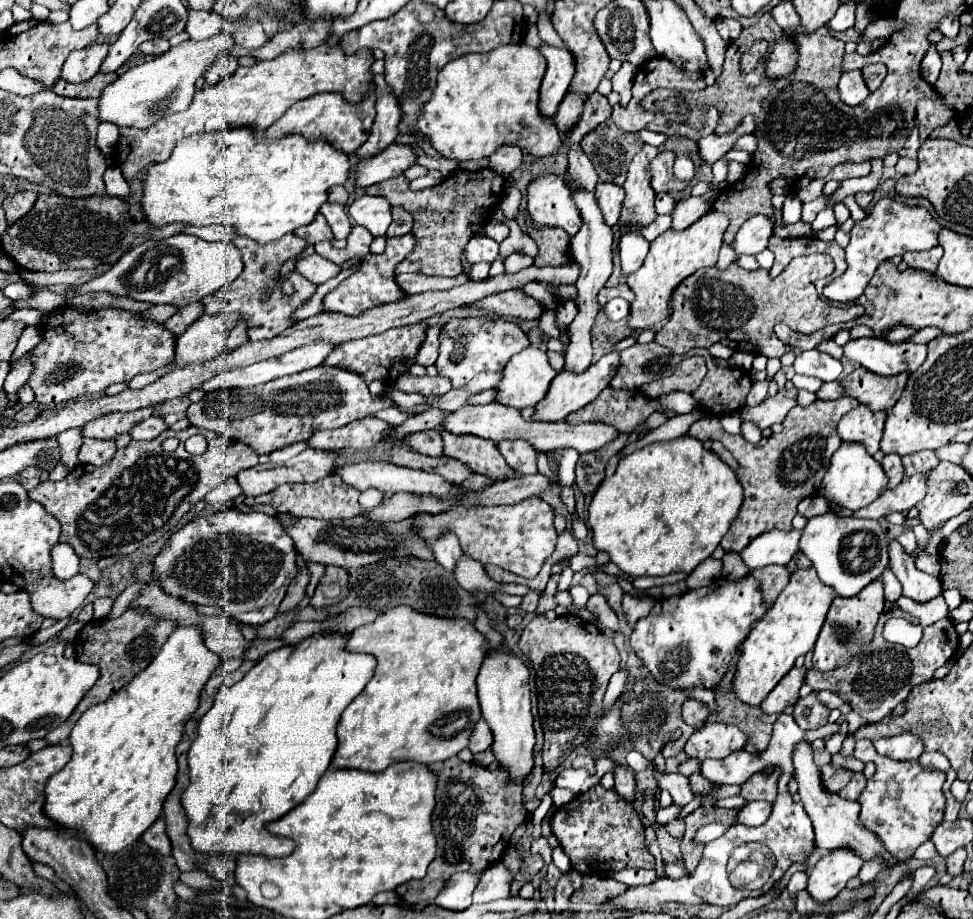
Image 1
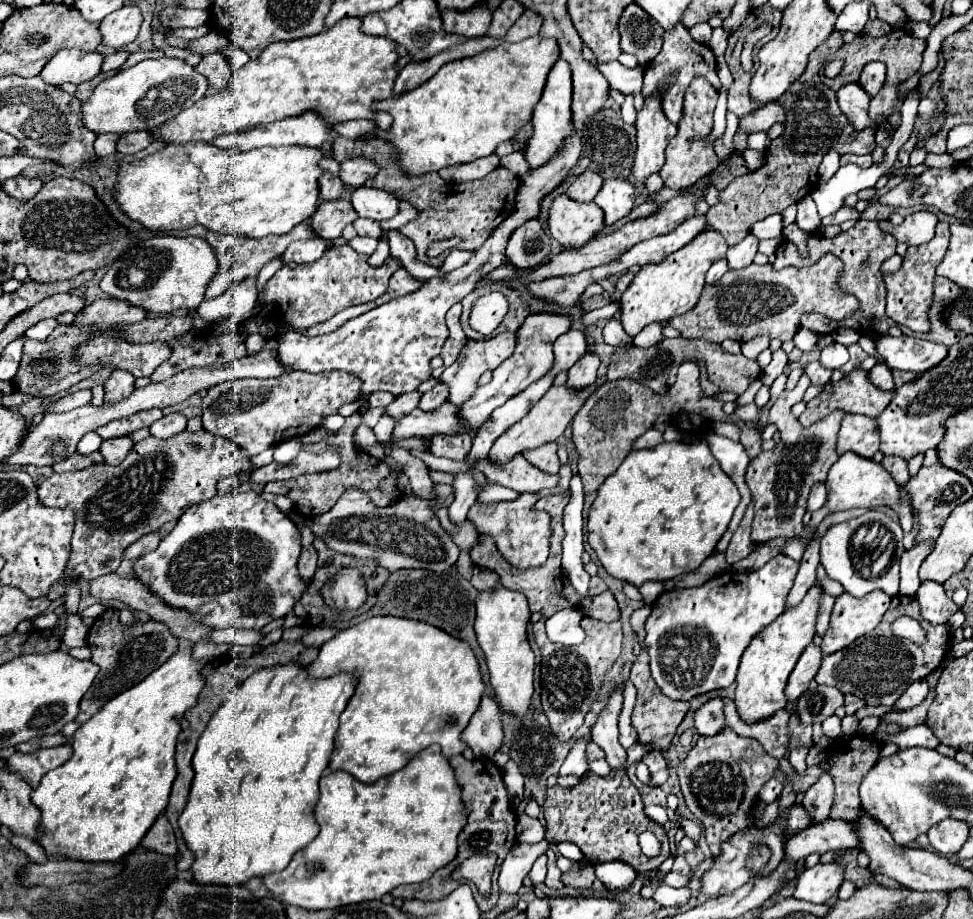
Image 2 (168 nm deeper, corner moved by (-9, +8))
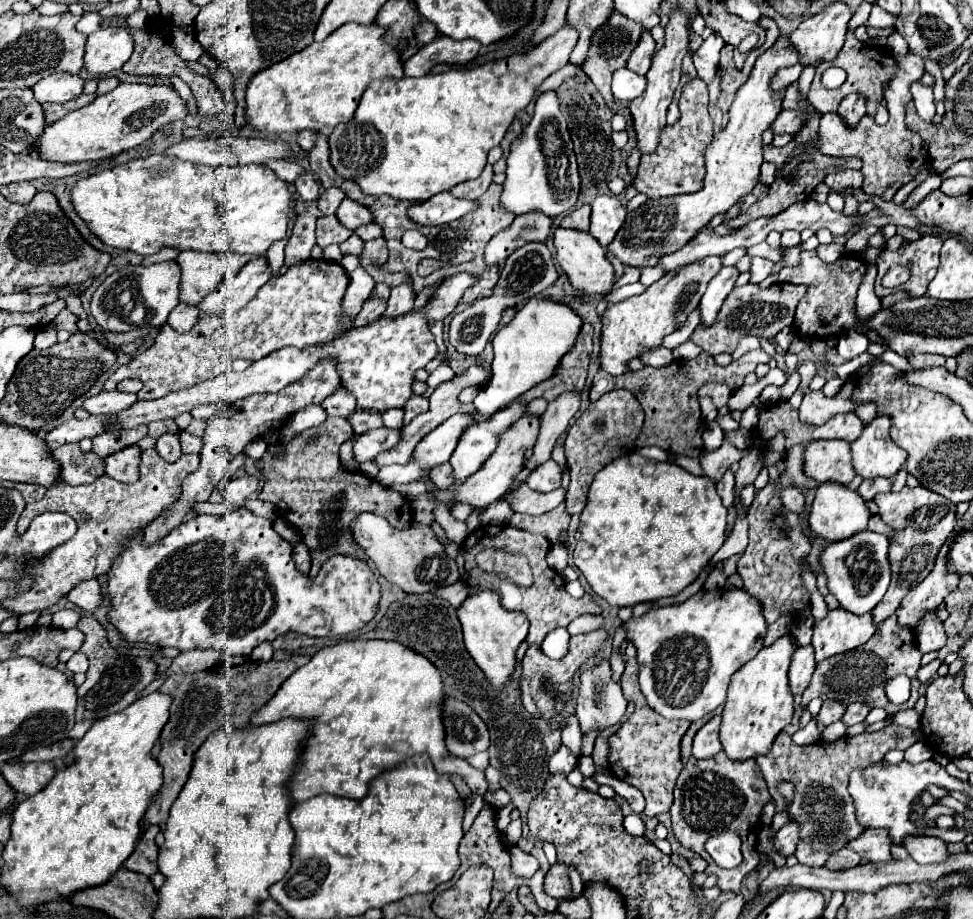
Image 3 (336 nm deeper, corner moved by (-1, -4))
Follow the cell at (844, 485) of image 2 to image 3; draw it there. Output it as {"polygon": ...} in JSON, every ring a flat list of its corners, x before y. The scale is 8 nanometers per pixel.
{"polygon":[[824,482,818,486,814,502,812,502,810,526,814,532,818,532,828,542,844,540,856,532,862,532,868,524,868,518,870,518,870,510,858,490,852,490,840,482]]}

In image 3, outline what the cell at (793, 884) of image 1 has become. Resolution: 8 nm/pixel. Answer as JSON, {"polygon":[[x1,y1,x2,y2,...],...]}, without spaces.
{"polygon":[[886,726,878,732,864,732,860,736,844,736,836,742,820,740,808,746,796,746,790,734,780,732,772,742,770,752,756,756,756,762,776,802,776,810,784,810,786,806,776,790,778,782,788,780,796,784,796,798,788,806,788,814,790,818,796,818,796,822,800,822,800,846,796,848,796,858,800,860,800,864,822,866,828,860,830,850,840,850,844,842,860,836,860,832,864,830,854,818,854,804,852,796,848,794,850,772,878,764,888,750,906,750,908,746,912,746,912,742,916,742,912,730,900,726]]}

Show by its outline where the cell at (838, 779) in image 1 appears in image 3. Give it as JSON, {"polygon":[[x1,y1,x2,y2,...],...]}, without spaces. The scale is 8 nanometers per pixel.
{"polygon":[[788,820,788,824,782,826,782,830,778,830,774,846,776,846,776,850,780,854,792,856,796,846,798,846,798,842,800,842,800,826,798,826,796,820]]}

